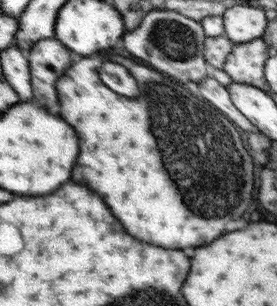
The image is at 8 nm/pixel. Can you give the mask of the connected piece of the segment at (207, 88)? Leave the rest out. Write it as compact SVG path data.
M208 77L197 83L197 86L205 99L209 99L215 107L227 113L229 119L233 119L233 123L237 123L242 130L245 129L247 133L259 131L258 127L233 103L228 86L224 87L217 79Z

